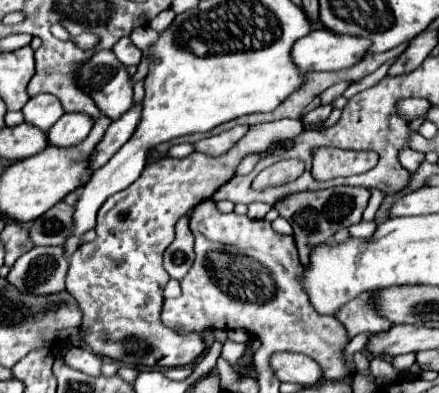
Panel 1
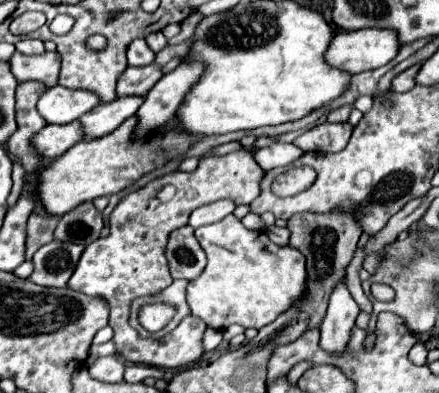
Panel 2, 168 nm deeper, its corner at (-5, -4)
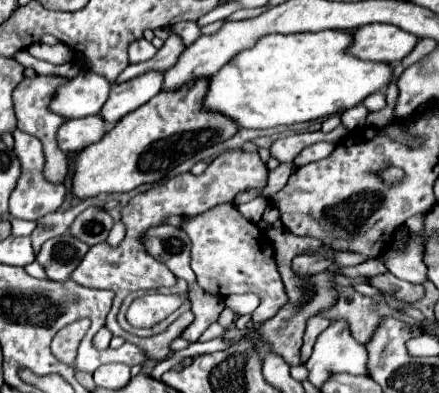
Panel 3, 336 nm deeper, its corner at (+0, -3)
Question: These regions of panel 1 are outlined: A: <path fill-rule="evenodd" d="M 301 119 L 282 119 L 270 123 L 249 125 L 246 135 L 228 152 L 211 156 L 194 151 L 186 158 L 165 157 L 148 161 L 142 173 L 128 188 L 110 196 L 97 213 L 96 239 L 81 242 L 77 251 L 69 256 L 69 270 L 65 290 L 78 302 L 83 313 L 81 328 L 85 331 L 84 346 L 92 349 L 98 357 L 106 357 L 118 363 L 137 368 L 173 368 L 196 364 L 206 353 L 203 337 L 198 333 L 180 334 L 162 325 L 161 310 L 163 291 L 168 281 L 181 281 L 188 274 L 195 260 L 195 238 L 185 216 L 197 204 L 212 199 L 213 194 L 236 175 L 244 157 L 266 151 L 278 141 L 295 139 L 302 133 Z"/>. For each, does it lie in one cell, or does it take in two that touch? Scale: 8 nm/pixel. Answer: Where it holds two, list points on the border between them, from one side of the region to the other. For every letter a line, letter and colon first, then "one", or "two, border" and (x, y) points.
A: two, border (184, 216), (174, 225), (173, 240), (162, 254), (162, 265), (171, 278)

